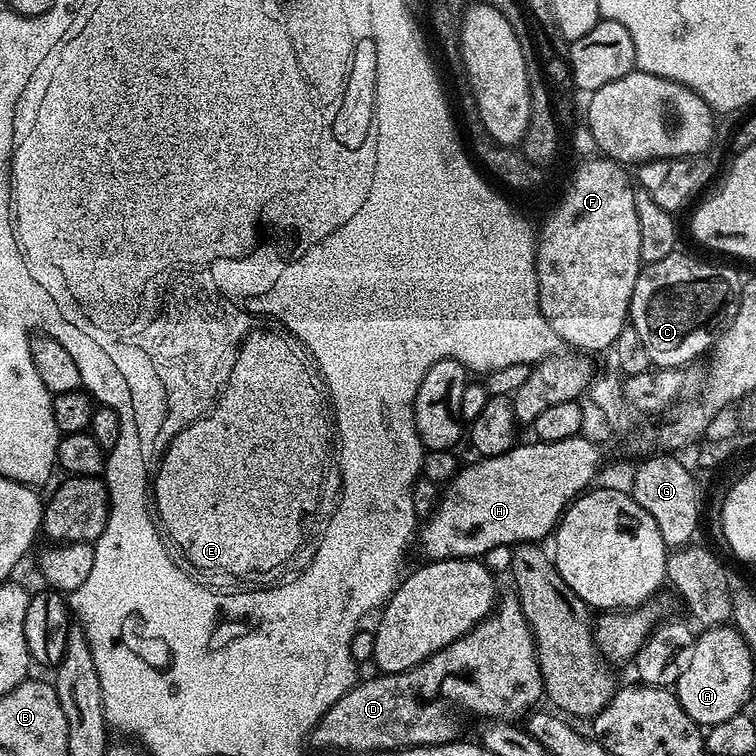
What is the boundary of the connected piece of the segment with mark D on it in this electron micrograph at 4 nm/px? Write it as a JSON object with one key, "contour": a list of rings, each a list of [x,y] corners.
{"contour":[[[508,594],[508,596],[501,595],[496,607],[492,609],[491,614],[483,622],[471,628],[462,638],[450,642],[450,646],[438,650],[430,658],[426,658],[421,664],[414,666],[409,672],[385,672],[375,675],[370,677],[369,680],[361,679],[359,682],[353,684],[349,692],[342,694],[342,698],[338,698],[338,702],[334,702],[334,706],[330,706],[330,710],[326,710],[326,714],[314,726],[310,737],[311,747],[313,744],[316,748],[337,748],[340,752],[393,751],[392,753],[395,753],[401,748],[421,748],[422,746],[431,746],[431,744],[450,744],[459,737],[456,736],[460,732],[460,720],[456,717],[459,712],[469,712],[470,715],[480,716],[479,718],[483,718],[484,720],[507,720],[509,722],[516,722],[521,718],[527,717],[528,713],[539,705],[536,703],[542,700],[544,696],[542,670],[538,666],[538,658],[536,657],[536,643],[532,637],[530,626],[526,622],[526,614],[522,612],[520,601],[512,594]]]}

